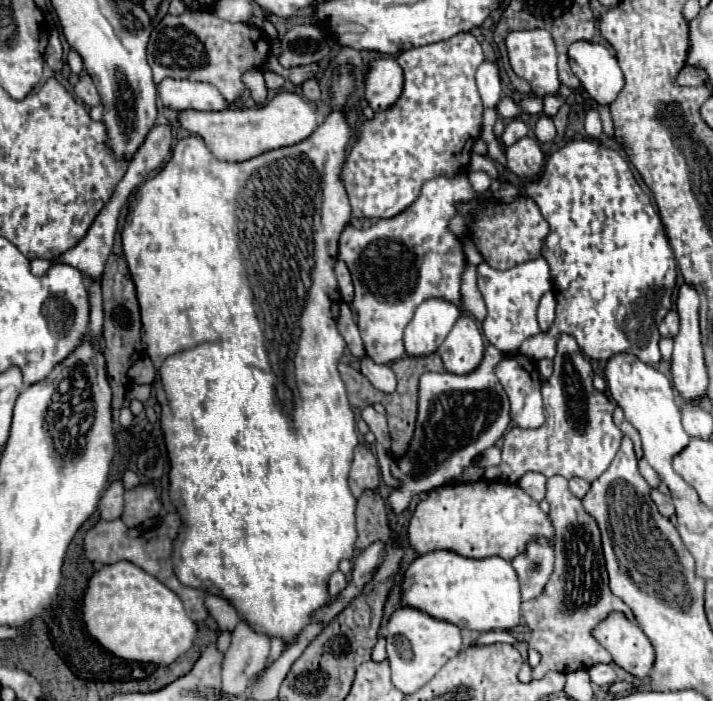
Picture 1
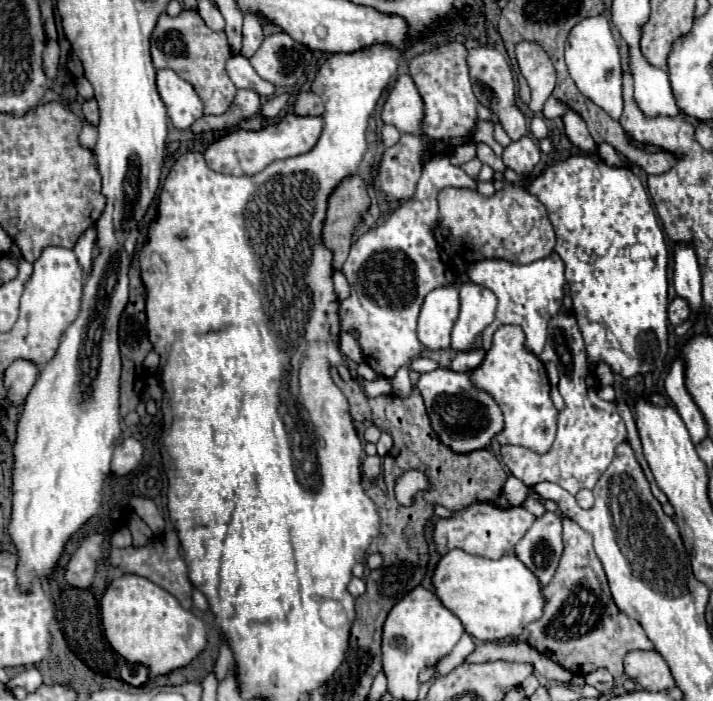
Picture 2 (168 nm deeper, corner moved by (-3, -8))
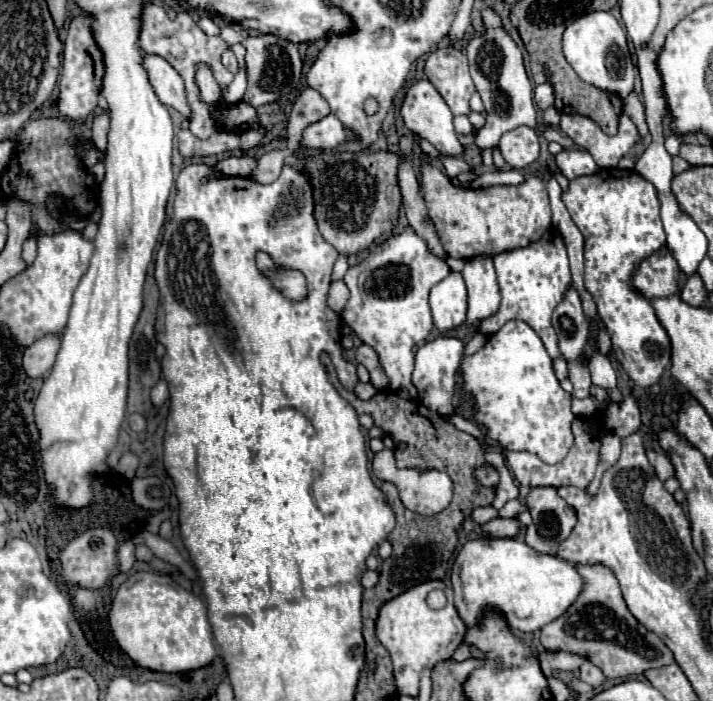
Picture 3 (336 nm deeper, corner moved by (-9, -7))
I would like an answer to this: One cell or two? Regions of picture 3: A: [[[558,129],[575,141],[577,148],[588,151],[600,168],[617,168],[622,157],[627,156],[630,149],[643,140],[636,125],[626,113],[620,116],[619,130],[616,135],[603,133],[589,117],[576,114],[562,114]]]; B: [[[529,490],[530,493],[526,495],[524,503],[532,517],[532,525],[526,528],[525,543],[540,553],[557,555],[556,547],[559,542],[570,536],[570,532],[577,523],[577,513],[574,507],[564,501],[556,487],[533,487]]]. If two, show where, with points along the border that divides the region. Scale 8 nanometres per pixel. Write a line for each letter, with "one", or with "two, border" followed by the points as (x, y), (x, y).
A: one
B: one

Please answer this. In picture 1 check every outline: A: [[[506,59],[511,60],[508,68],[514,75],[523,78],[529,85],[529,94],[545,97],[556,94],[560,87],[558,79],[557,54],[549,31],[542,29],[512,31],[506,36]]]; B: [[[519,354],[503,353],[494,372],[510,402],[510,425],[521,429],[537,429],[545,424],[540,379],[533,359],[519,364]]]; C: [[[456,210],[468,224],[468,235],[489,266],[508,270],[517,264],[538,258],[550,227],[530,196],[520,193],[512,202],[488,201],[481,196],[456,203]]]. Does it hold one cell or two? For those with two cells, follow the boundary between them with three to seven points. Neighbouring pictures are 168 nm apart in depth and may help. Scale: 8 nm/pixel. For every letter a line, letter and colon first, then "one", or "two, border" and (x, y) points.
A: one
B: one
C: one

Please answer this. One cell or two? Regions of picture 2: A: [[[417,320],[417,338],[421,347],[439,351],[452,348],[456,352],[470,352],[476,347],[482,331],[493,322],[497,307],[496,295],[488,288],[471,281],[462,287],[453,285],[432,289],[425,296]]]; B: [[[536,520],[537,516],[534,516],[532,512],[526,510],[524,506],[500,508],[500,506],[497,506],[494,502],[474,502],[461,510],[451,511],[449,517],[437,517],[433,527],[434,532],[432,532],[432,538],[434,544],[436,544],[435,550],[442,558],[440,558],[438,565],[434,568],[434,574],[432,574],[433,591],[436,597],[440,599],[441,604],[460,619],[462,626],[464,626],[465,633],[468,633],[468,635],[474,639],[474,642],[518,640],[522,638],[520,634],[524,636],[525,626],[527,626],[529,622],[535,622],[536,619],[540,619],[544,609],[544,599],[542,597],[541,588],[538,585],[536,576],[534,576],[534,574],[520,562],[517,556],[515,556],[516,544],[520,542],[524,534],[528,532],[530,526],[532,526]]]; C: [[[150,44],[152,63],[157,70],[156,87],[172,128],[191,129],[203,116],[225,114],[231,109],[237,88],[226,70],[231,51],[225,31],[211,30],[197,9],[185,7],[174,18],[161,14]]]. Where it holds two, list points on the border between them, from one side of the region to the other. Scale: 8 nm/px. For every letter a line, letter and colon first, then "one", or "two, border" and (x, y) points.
A: two, border (459, 287), (459, 312), (456, 315), (450, 333), (451, 347)
B: two, border (514, 554), (492, 559), (454, 548), (441, 556)
C: two, border (157, 71), (173, 69), (185, 79), (199, 96), (205, 114)

